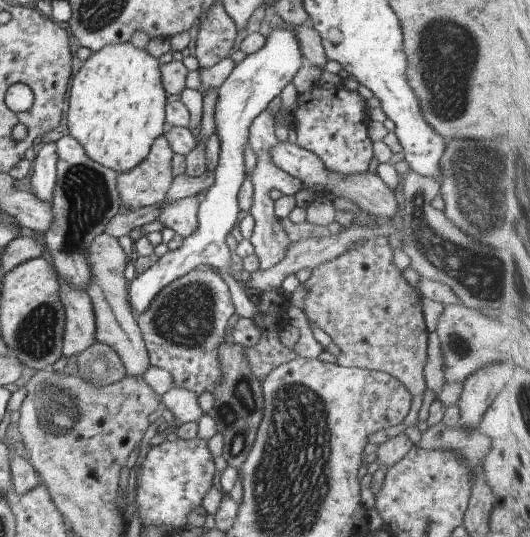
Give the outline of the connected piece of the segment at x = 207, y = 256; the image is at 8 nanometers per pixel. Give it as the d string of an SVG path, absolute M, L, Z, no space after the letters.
M285 26L276 28L266 37L264 46L234 66L230 75L218 89L218 99L214 108L214 133L218 137L218 165L213 171L213 184L199 198L197 207L197 228L194 233L184 237L182 244L166 252L145 272L127 284L127 302L134 317L146 311L147 305L160 290L176 278L195 269L214 268L223 282L228 286L230 299L235 314L248 319L256 319L261 311L250 302L243 290L243 283L231 277L231 254L227 247L226 237L238 220L237 194L248 177L245 173L244 147L247 144L248 128L267 104L281 92L282 88L292 81L295 73L304 64L299 47L293 36L293 28Z

